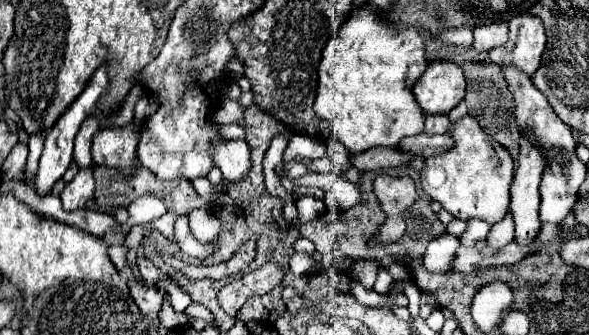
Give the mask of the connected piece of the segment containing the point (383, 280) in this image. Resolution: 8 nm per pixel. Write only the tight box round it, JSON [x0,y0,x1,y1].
[372,267,392,297]

